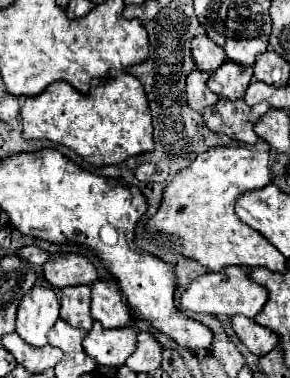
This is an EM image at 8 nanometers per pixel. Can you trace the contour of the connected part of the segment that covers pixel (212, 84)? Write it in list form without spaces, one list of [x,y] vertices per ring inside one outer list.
[[[226,61],[220,69],[216,69],[208,79],[208,89],[218,97],[226,97],[230,101],[242,99],[254,73],[252,67],[236,65],[236,61]]]

